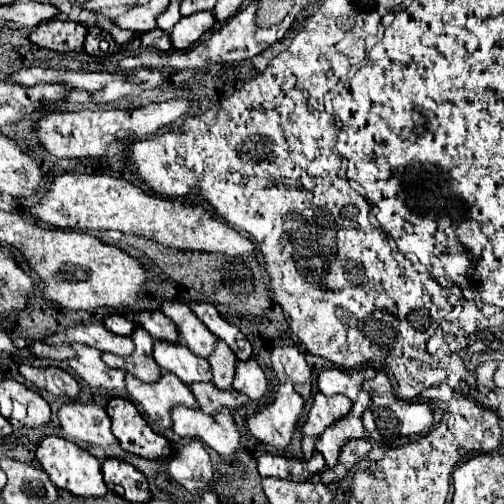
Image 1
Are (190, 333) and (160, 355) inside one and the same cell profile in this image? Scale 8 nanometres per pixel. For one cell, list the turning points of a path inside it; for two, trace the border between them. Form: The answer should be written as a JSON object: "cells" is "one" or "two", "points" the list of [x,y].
{"cells":"two","points":[[179,340],[187,348],[189,348],[189,350],[193,352],[193,354],[196,354],[201,358],[208,359]]}

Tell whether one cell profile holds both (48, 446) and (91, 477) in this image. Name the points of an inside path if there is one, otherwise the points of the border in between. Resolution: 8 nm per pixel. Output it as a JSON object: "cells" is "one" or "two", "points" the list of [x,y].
{"cells":"one","points":[[55,444],[77,464],[90,471]]}

